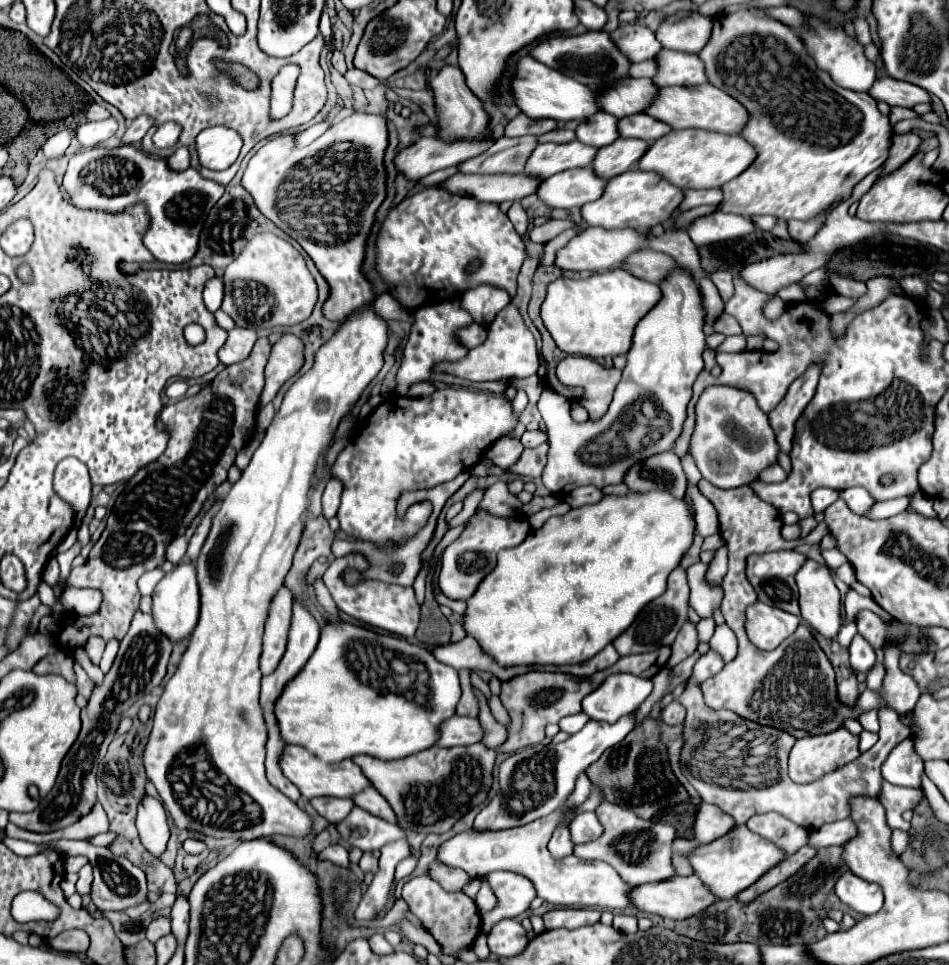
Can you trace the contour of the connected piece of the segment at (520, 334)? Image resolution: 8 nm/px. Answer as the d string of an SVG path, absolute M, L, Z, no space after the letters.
M508 304L488 326L488 338L482 346L472 348L468 356L458 362L438 362L434 366L434 372L446 372L472 382L486 382L502 378L526 378L536 374L538 367L539 357L535 339L524 326L518 308L514 304Z

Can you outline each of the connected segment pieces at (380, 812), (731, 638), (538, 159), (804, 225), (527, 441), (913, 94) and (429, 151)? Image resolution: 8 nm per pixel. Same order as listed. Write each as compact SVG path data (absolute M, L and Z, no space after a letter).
M368 786L368 788L364 788L362 792L354 794L354 796L352 796L352 802L354 802L356 806L364 808L366 812L372 812L372 814L378 816L378 818L384 818L384 820L388 820L388 822L396 822L396 816L394 816L394 812L392 812L390 804L386 804L384 796L382 796L376 788L372 788L372 786Z
M722 624L722 626L716 626L716 632L710 640L710 648L714 648L714 652L722 654L722 660L724 662L730 662L736 658L736 648L738 648L738 642L736 642L736 636L734 632Z
M578 140L566 144L538 144L532 150L524 172L526 176L544 180L562 170L590 166L590 160L594 160L594 152L598 152L594 146L586 146Z
M824 214L824 216L814 216L814 218L810 218L810 220L806 220L806 222L796 222L796 220L790 220L788 222L788 232L790 232L790 236L792 236L792 240L796 240L796 242L808 242L822 226L824 226L824 220L826 220L826 216L828 214Z
M526 430L526 432L522 434L520 442L524 444L524 448L536 448L538 444L546 442L546 432L542 432L542 430L534 430L534 432Z
M884 76L874 82L874 86L868 90L868 94L876 102L886 102L888 106L914 106L918 102L930 102L930 96L920 86L914 86L904 80L896 80L890 76Z
M420 138L408 148L402 148L394 156L394 166L408 180L420 180L436 170L458 166L462 160L478 156L484 148L490 148L494 142L456 142L442 144L436 138Z

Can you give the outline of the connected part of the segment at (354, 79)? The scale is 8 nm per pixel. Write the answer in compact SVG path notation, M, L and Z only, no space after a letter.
M348 70L344 74L344 78L352 84L352 86L358 86L358 88L374 88L376 84L380 84L382 80L378 78L370 78L370 74L362 72L362 70Z

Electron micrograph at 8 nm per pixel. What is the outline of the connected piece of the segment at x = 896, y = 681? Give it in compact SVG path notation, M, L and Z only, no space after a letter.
M884 648L884 662L888 670L884 684L886 684L886 694L888 694L888 684L890 684L890 706L898 714L906 714L918 702L920 690L916 682L912 680L912 676L904 674L898 668L898 658L900 658L900 652L896 648Z

